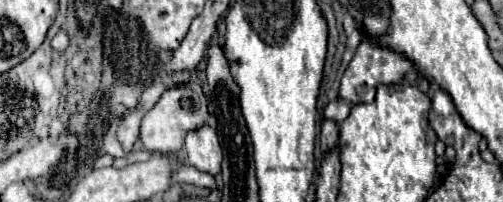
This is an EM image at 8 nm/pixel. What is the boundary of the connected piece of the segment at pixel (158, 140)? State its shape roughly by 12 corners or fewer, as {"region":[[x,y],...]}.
{"region":[[201,86],[169,88],[141,122],[145,150],[177,154],[207,124]]}

